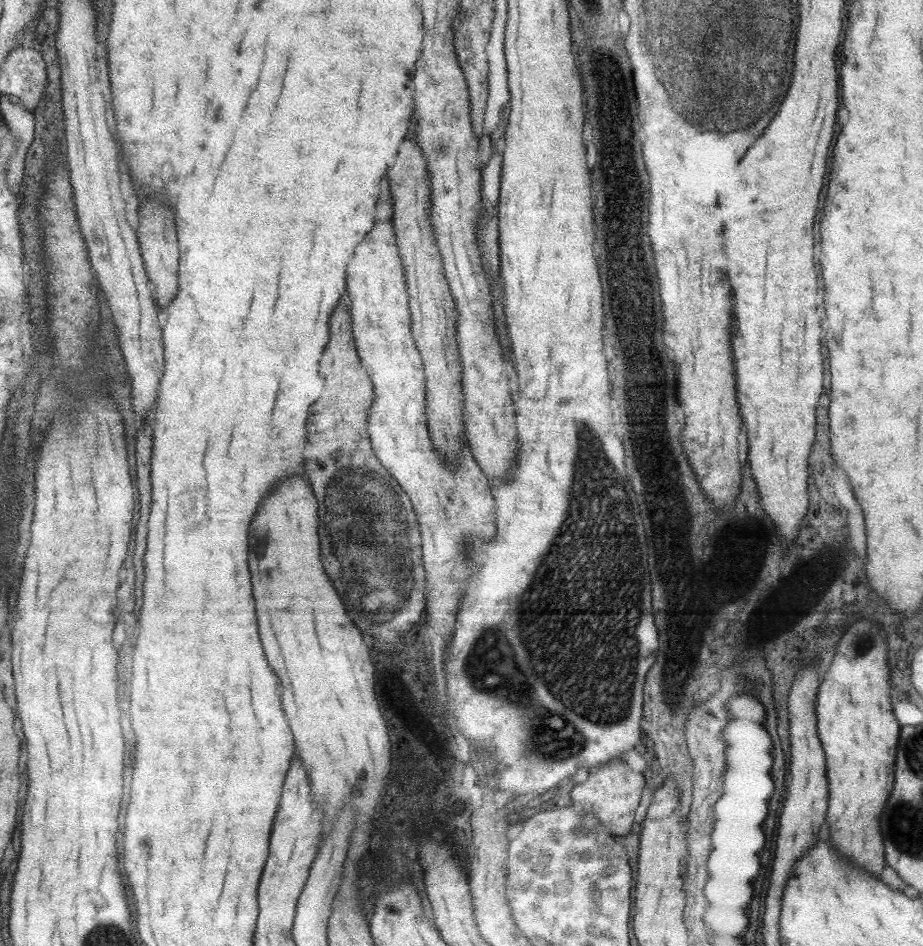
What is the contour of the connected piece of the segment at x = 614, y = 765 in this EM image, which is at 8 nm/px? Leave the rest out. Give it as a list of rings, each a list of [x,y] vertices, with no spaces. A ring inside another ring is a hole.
[[[623,758],[613,759],[594,768],[581,784],[576,784],[569,791],[572,802],[570,807],[575,812],[592,814],[609,834],[625,836],[631,830],[644,783],[642,772],[629,770]]]

